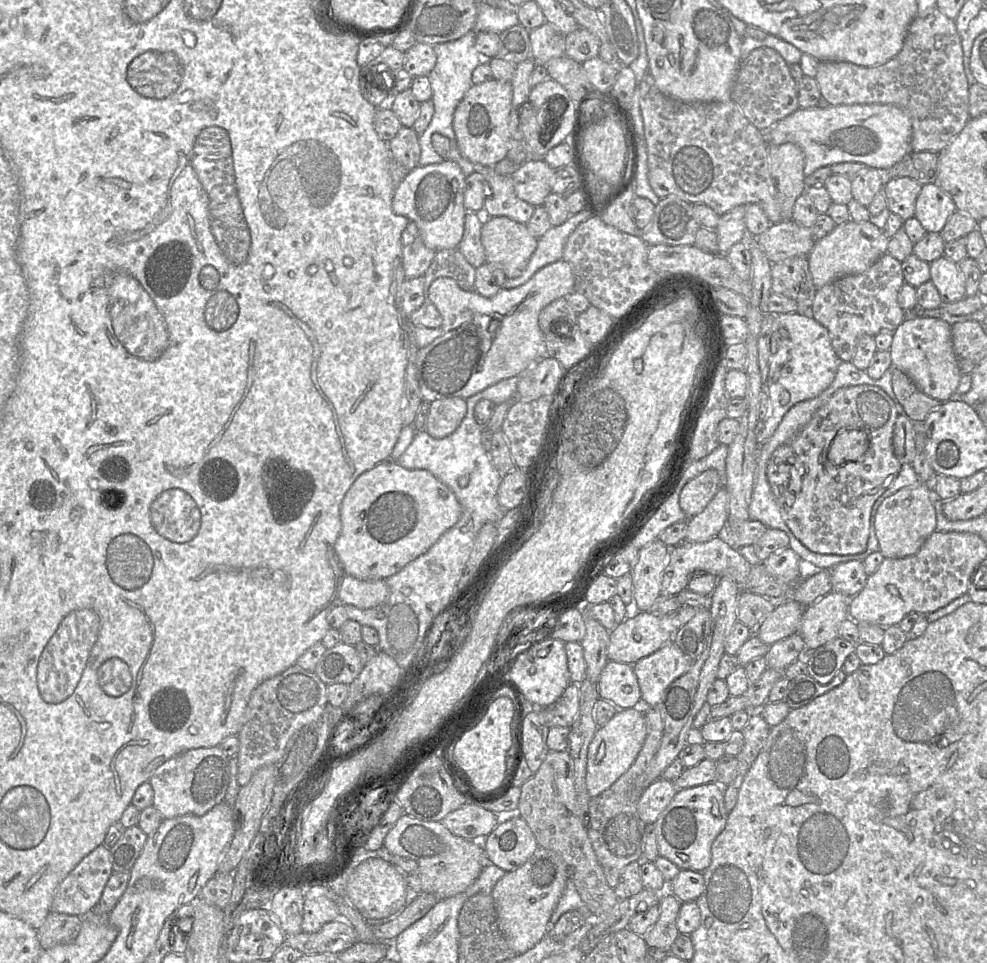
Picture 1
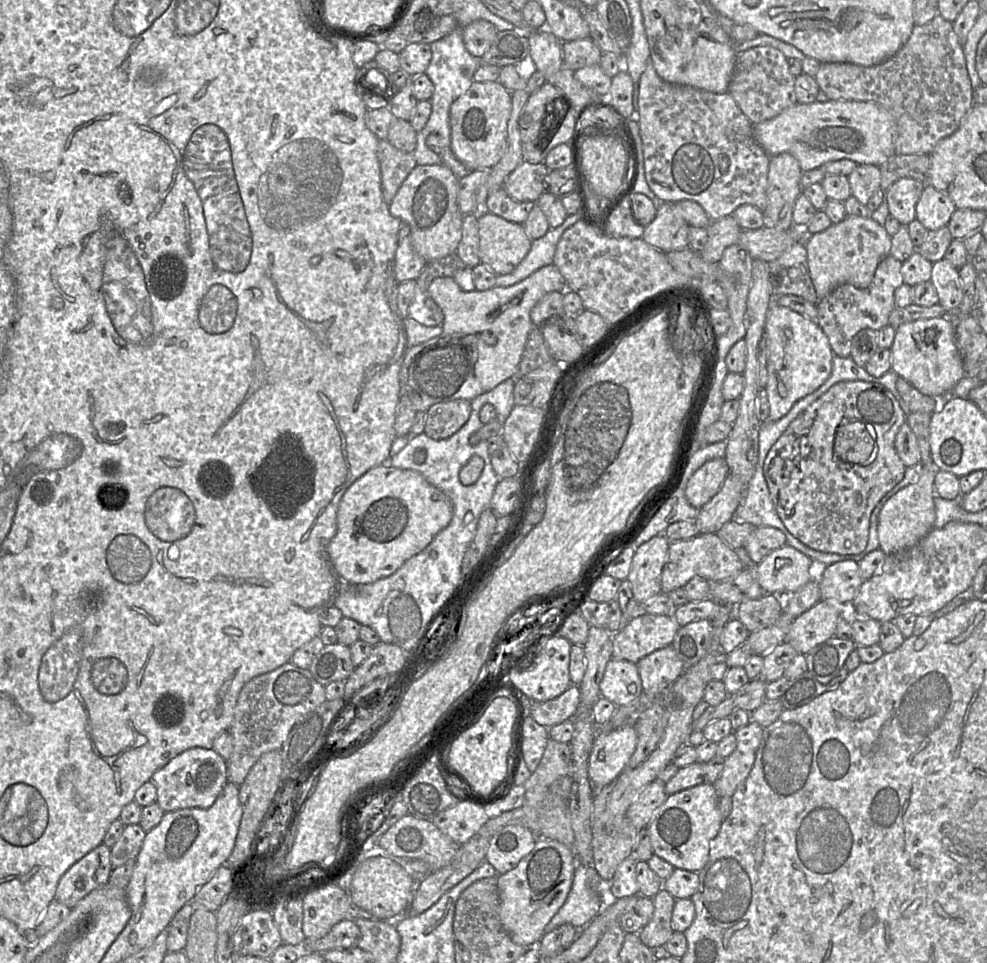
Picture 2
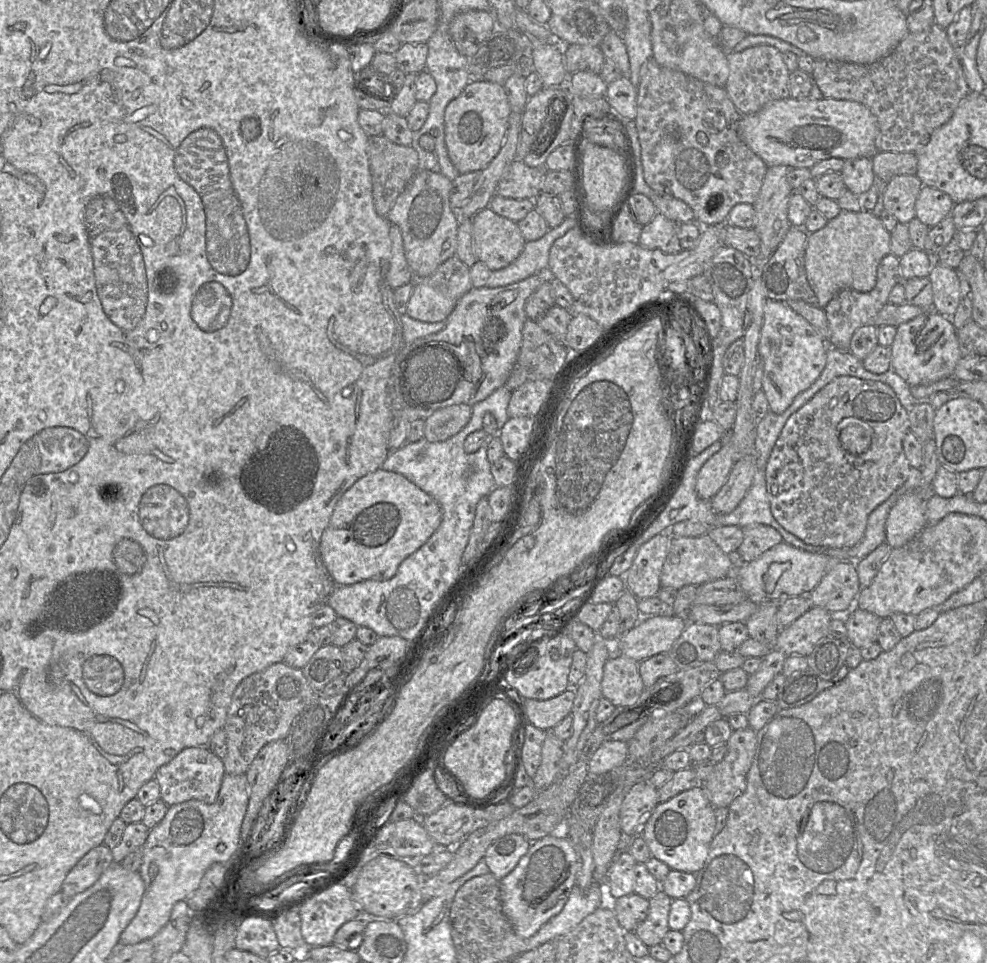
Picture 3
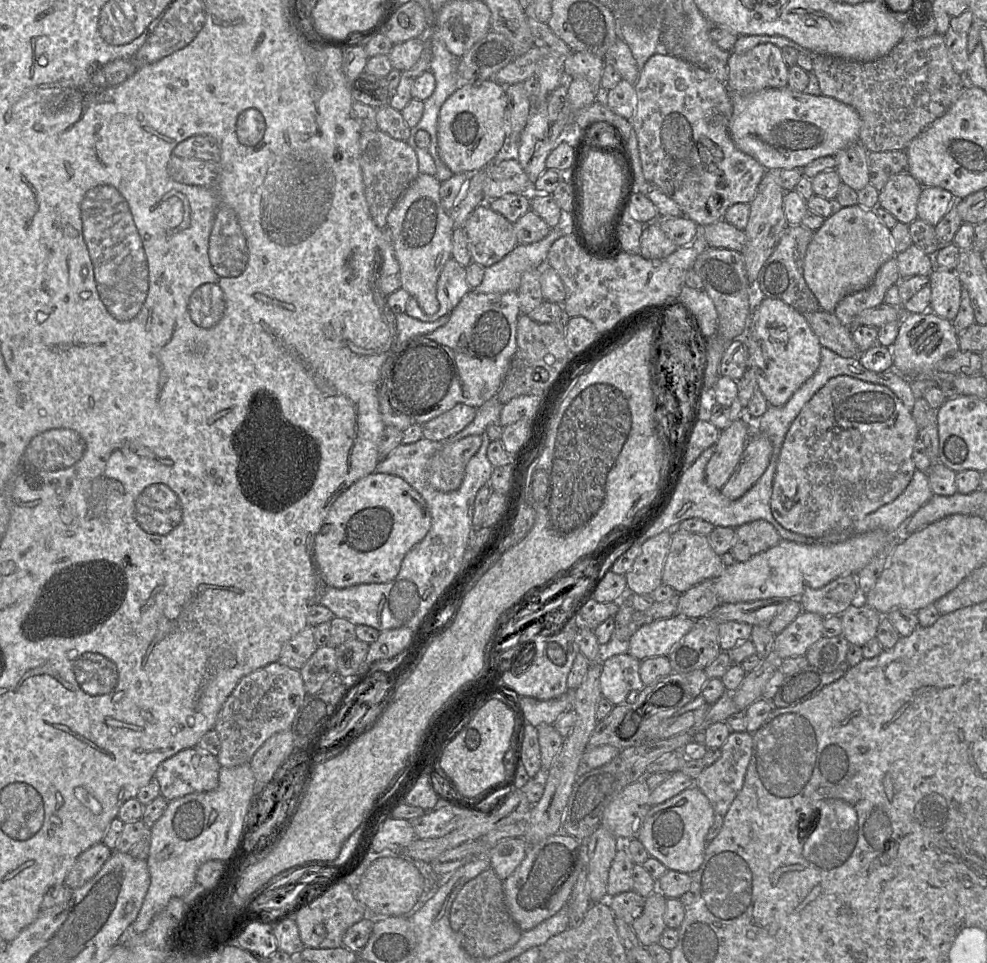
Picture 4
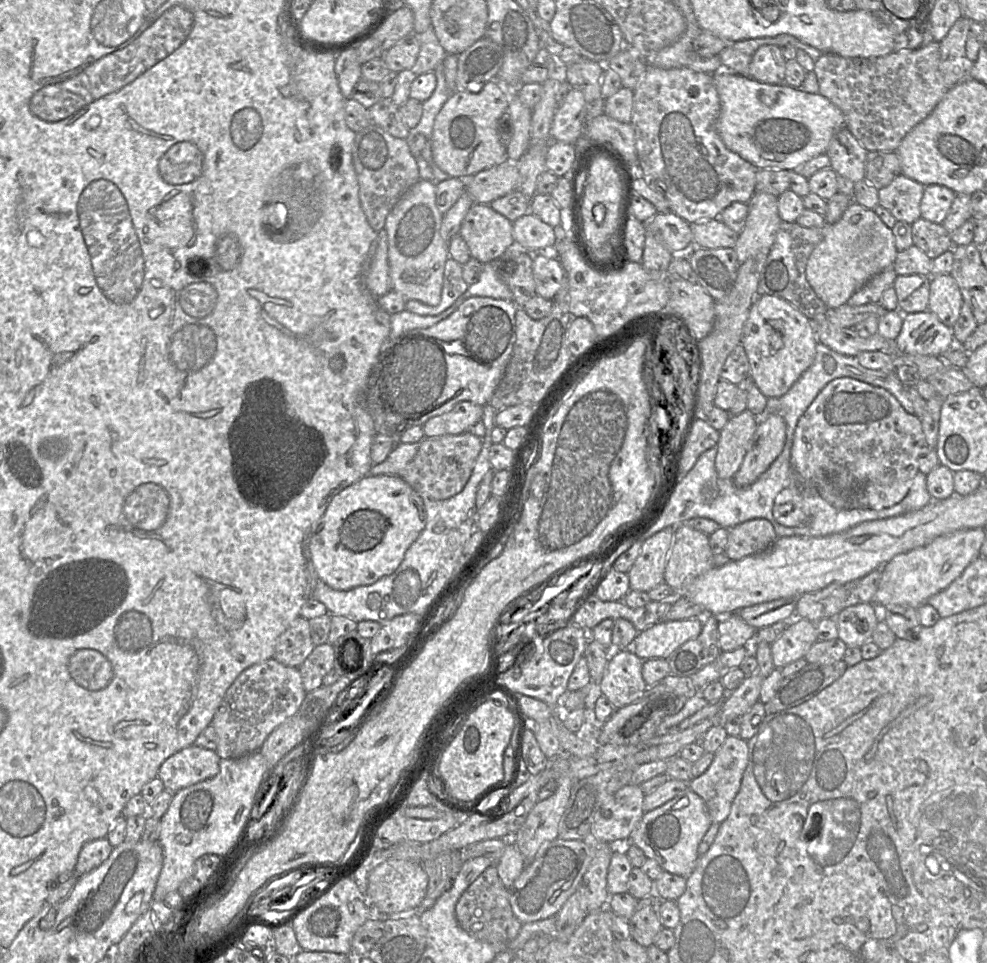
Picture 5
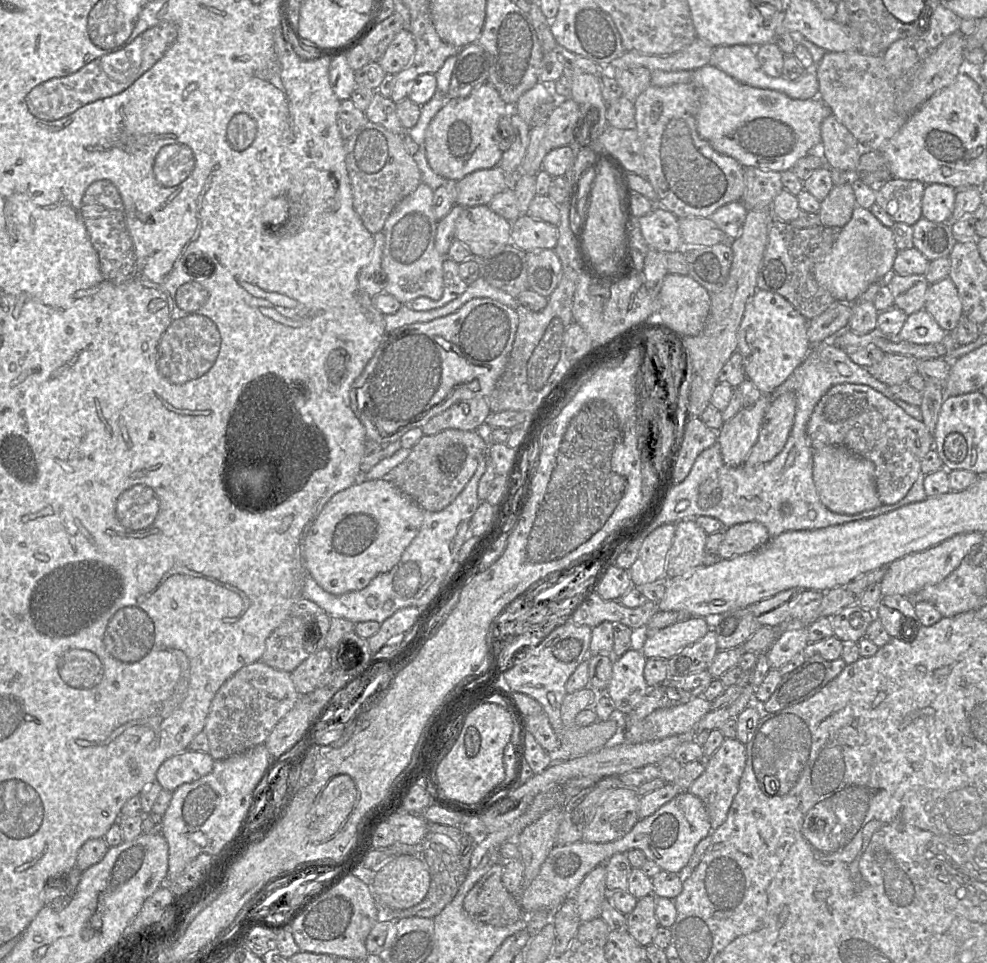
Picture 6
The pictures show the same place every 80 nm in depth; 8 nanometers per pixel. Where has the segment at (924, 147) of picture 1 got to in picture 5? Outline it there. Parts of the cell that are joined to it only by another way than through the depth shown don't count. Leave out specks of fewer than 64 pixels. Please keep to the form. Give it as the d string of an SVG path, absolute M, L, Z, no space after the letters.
M940 43L874 58L822 53L814 61L819 93L843 113L845 127L867 151L896 151L903 138L942 100L948 87L939 69Z

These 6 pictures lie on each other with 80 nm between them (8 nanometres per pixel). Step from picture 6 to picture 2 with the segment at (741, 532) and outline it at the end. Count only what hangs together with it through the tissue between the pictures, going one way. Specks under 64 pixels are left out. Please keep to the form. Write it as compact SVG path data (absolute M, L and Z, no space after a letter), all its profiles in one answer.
M757 527L747 538L744 548L755 565L775 549L786 545L786 537L777 528Z

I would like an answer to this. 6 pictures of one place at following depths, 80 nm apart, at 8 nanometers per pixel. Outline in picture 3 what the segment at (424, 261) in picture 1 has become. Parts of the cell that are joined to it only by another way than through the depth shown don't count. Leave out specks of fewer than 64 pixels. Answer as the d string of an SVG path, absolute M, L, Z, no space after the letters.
M397 225L390 227L392 242L391 259L387 273L387 281L392 289L397 289L413 282L413 273L407 263L401 231Z

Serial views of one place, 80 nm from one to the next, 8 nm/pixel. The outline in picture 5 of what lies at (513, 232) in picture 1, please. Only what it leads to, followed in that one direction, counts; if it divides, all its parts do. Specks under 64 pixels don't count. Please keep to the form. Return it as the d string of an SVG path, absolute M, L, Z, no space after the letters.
M474 203L461 223L459 234L466 242L471 257L483 264L499 258L510 247L516 247L513 222L493 210L489 204Z

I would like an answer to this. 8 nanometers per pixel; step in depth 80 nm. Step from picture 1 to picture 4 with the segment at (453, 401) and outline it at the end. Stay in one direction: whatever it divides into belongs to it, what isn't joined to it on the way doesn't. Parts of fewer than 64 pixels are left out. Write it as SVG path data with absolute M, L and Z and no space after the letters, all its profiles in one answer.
M463 403L422 425L423 437L430 441L444 441L462 431L475 418L477 408Z

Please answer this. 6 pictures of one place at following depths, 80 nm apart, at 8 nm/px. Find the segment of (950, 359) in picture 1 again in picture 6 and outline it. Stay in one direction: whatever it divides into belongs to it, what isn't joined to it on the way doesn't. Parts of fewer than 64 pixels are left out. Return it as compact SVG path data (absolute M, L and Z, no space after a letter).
M925 309L907 315L898 333L903 340L914 344L932 344L941 342L947 335L935 319Z

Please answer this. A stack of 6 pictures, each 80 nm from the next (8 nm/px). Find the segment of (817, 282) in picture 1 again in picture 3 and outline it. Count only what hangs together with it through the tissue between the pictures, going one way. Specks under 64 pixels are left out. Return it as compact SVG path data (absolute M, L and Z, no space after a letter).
M871 211L840 213L820 230L809 233L805 252L808 283L818 298L818 306L825 308L841 290L869 292L876 285L877 268L890 252L890 232Z

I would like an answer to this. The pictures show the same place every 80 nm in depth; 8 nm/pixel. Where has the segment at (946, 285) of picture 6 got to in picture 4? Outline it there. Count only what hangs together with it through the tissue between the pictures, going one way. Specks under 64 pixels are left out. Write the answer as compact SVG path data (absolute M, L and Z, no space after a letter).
M935 268L929 275L931 296L930 310L952 321L959 310L962 284L955 270Z

